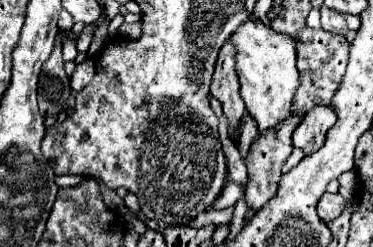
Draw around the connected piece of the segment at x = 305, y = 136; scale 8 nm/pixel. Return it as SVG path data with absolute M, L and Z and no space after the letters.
M319 104L317 108L309 110L293 132L293 146L303 148L305 154L315 152L325 142L325 134L335 124L335 120L337 112L333 112L331 104Z

